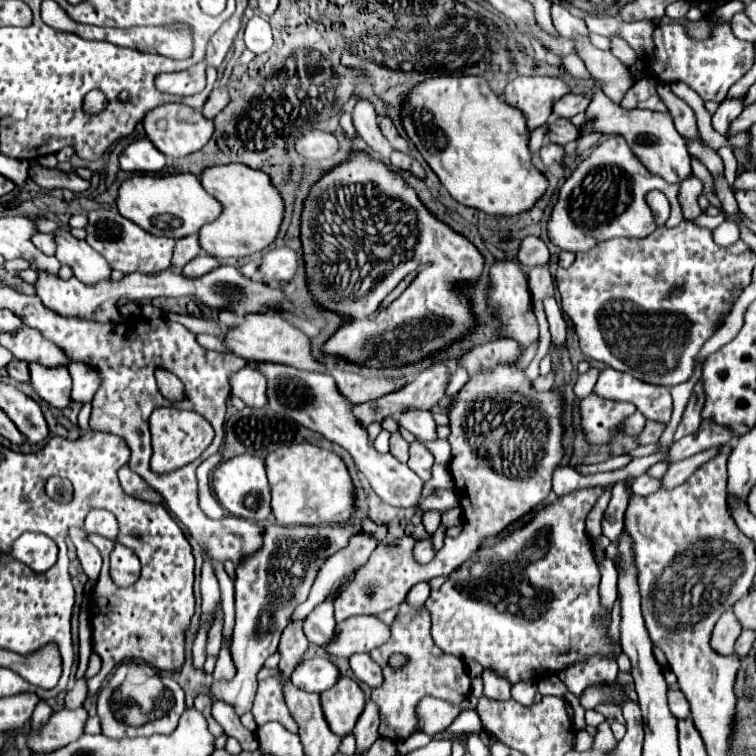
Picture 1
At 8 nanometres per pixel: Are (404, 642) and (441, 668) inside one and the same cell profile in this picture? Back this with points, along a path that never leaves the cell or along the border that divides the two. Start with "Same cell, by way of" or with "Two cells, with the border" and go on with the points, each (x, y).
Same cell, by way of (423, 652)

